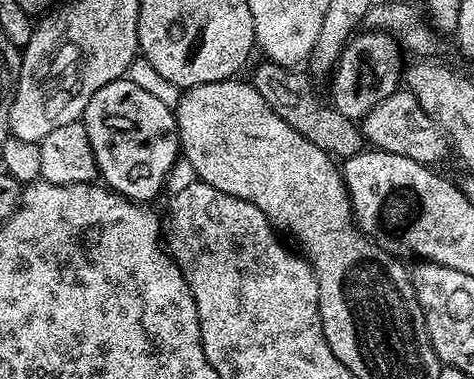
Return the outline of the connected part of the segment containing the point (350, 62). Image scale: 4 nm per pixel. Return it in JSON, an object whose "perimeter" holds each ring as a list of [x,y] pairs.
{"perimeter":[[[361,31],[356,34],[346,45],[341,53],[341,58],[337,61],[337,68],[331,74],[333,86],[329,93],[333,108],[339,111],[339,115],[347,115],[347,119],[360,122],[366,117],[377,104],[383,103],[385,99],[400,90],[403,85],[403,64],[401,65],[401,55],[403,49],[395,37],[389,36],[385,32]]]}

